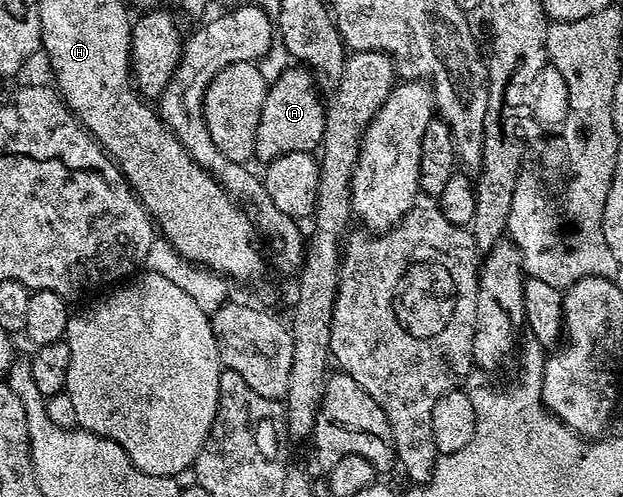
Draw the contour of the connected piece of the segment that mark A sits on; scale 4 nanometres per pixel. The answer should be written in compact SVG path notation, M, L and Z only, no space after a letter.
M298 64L288 65L287 70L268 85L265 104L261 104L261 120L257 120L254 157L260 158L260 163L269 163L289 152L315 152L320 149L325 128L325 106L322 101L319 103L318 92L310 70Z

